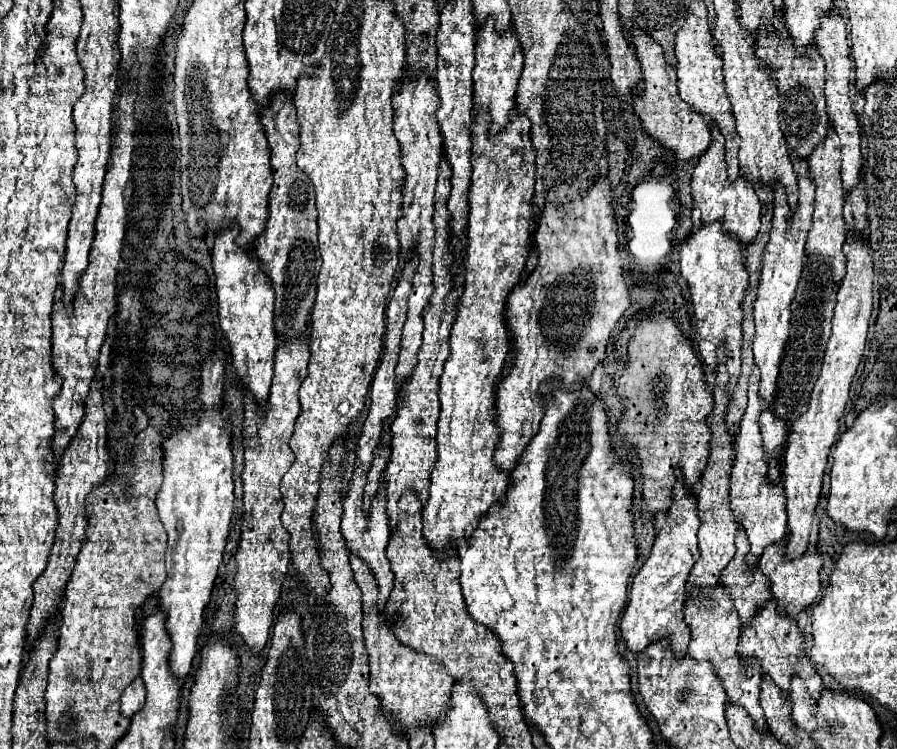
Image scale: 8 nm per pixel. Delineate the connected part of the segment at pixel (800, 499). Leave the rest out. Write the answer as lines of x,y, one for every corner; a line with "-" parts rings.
848,235
844,243
846,255
846,277
836,295
836,309
832,319
832,335
826,345
826,353
822,359
820,377
814,383
808,411
800,415
796,425
788,435
788,445
784,453
784,491
786,491
786,513
788,513
788,543
786,543
786,559
802,557
808,549
808,539
814,525
816,505
820,499
822,477
826,471
826,461
830,447
836,443
838,421
844,413
848,391
852,377
858,369
860,357
866,345
868,319
872,313
872,255
870,247
864,243
860,235

